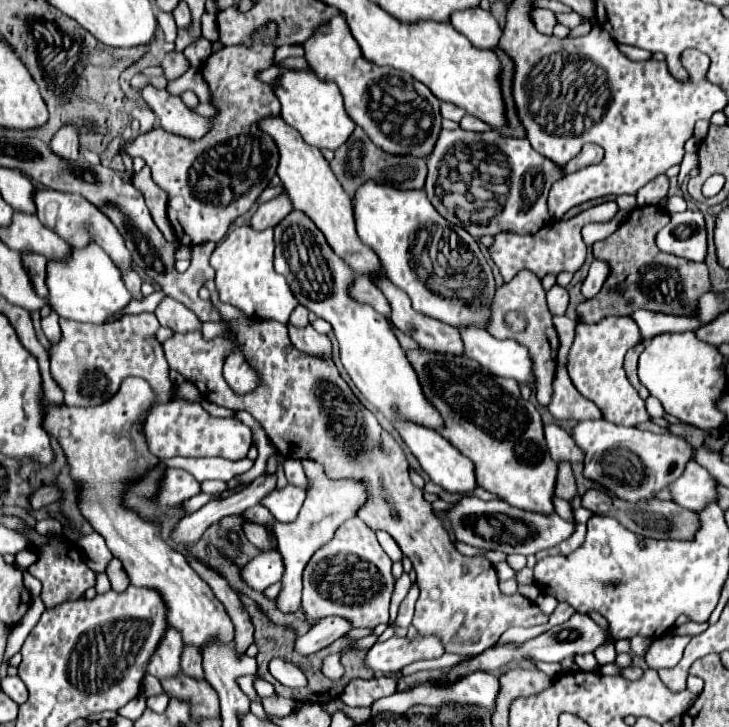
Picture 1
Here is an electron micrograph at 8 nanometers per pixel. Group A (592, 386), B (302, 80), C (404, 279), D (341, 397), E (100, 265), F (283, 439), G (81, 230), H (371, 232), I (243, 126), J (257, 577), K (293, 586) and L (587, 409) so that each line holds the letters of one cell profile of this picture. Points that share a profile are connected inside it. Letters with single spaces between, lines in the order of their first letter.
A
B
C H
D F
E
G
I
J
K
L

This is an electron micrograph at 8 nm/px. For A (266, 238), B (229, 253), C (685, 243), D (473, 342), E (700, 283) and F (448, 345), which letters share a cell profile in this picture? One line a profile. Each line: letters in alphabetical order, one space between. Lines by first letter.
A B
C
D
E
F

